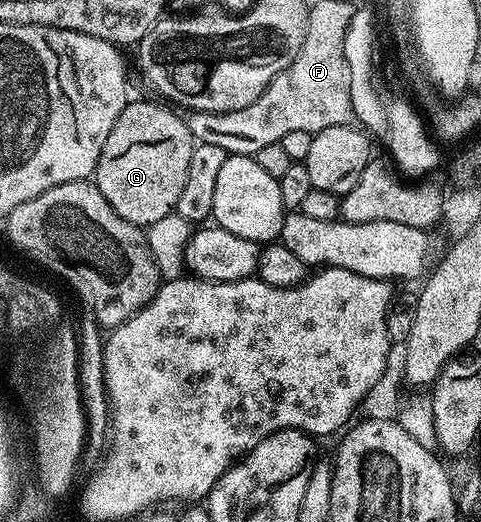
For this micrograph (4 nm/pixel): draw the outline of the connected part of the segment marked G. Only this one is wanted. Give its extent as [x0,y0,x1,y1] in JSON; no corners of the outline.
[92,100,196,230]

